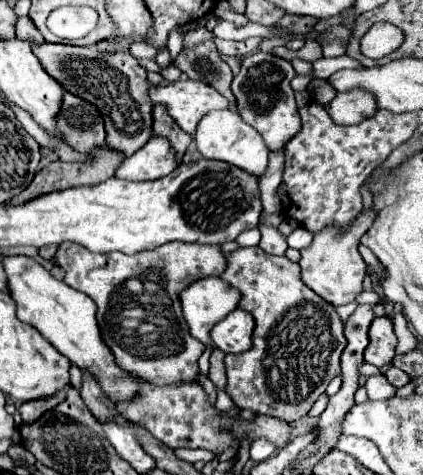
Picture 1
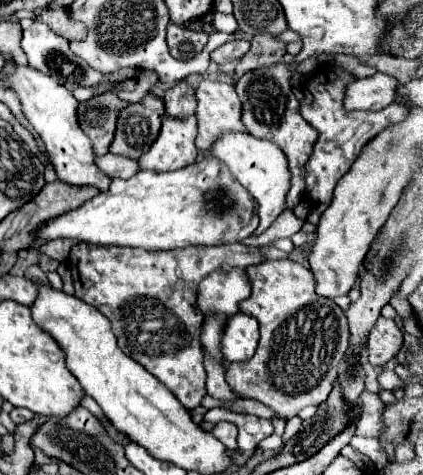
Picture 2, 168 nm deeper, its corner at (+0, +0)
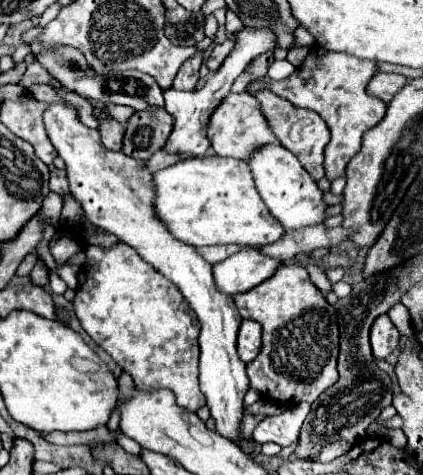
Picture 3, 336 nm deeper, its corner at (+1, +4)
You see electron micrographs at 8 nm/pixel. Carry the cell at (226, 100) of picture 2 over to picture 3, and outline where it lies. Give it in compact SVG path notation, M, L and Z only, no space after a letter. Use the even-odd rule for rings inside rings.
M247 92L241 94L229 94L229 98L225 98L225 102L221 102L221 106L213 112L213 118L209 122L209 138L211 138L211 146L215 150L217 156L227 156L227 158L237 158L243 162L249 162L253 150L267 146L267 144L281 144L277 140L277 136L273 134L273 130L269 128L267 118L261 112L261 104L257 98L253 98Z

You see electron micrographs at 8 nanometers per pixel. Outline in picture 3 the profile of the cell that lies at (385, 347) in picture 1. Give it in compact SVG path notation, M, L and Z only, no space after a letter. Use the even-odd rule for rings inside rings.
M387 314L379 316L371 328L371 346L373 346L373 356L377 360L387 358L397 346L399 346L399 332L389 320Z

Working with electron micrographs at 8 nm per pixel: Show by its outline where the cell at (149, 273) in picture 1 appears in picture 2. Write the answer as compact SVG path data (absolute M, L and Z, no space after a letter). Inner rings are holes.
M76 244L68 256L68 268L76 296L112 322L120 350L156 376L186 410L192 410L200 406L206 394L204 352L200 342L204 316L196 306L198 284L206 274L218 270L218 266L222 268L224 262L228 266L246 268L260 260L264 260L260 250L244 244L222 244L204 250L186 246L166 252Z

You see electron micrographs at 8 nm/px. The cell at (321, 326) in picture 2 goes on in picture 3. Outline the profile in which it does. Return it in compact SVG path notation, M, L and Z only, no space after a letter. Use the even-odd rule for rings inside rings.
M283 264L273 278L267 282L235 296L239 314L245 320L255 320L263 326L263 348L259 356L247 364L247 374L251 388L263 394L265 400L281 404L299 404L315 402L325 388L337 382L337 354L339 354L339 326L335 308L325 300L325 296L309 280L309 272L297 264Z

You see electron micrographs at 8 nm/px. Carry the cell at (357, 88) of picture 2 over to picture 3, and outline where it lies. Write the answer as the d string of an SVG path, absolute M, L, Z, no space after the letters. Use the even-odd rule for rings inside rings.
M379 72L375 74L375 78L369 82L367 90L371 94L377 94L379 98L383 98L383 102L391 102L393 96L407 84L407 78L401 76L401 74L385 74L385 72Z

